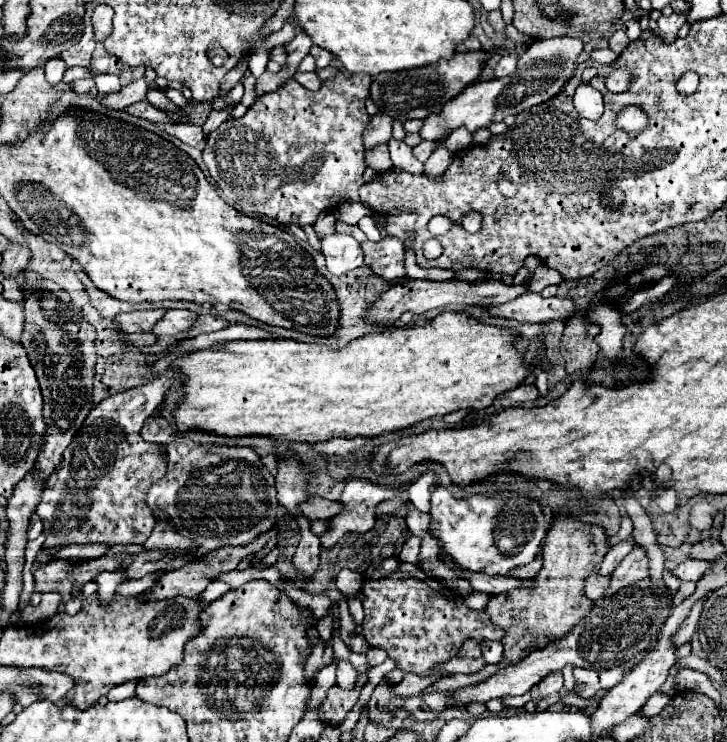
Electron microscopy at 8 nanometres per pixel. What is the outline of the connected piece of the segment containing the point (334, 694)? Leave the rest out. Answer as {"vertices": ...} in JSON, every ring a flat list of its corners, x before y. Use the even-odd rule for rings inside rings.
{"vertices":[[356,683,354,689,342,689,338,685,328,689,324,703,318,707,318,717,324,725,342,725,348,711,356,705,364,683]]}

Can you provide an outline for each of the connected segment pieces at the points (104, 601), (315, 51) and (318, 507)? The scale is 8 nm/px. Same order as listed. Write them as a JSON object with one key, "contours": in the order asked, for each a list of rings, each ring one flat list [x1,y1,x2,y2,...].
{"contours":[[[126,567,98,573,98,575,94,577,94,583,98,585,98,591,96,591,98,603,100,603,100,605,110,605,110,603,114,601,114,597,116,597,118,587,120,587,126,579,128,579]],[[312,45,310,55,316,59,316,71,320,71,320,69,328,67,328,65,330,65,330,61,332,61,332,53,328,53,326,49,320,49,318,45]],[[312,497,312,501,308,501,308,505,304,505,304,517,308,517,310,521,318,521,318,519,332,519,340,513,342,503,340,501,328,501,324,497]]]}

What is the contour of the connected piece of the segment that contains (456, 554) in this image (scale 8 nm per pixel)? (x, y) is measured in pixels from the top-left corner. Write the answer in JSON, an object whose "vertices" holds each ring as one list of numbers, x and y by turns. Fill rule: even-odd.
{"vertices":[[444,485,432,489,432,525,430,533,440,541,440,547,460,567,482,571,486,575,506,575,510,569,530,563,546,537,546,517,538,501,520,493,496,491,498,497,472,495,456,499]]}

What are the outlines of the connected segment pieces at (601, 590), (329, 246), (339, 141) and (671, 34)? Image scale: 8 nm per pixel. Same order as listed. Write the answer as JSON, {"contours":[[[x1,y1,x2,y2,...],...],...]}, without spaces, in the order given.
{"contours":[[[590,575,590,581,586,583,586,593,588,597,592,597,594,601,600,601,606,597,608,589,612,583,612,575]],[[336,233,320,239,320,245,326,257,326,267,332,275,344,275,356,267,362,267,362,249,354,237]],[[342,73,322,83,318,91,302,87,290,79,272,93,258,97,258,101,240,119,226,119,216,131,206,137,204,163,220,197,244,211,246,215,280,225,314,225,322,211,334,209,342,201,360,201,358,189,364,185,362,173,366,169,362,131,370,121,364,101,370,91,368,75,344,77]],[[672,13,670,17,660,17,658,19,658,29,660,29,660,39,662,43,672,43,678,37,678,29,682,27,682,23,686,21,684,15]]]}

